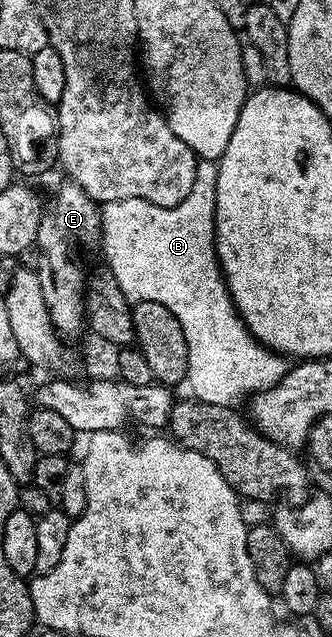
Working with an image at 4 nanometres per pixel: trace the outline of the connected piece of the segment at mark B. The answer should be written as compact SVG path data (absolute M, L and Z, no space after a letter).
M199 159L197 177L193 189L181 205L162 207L140 199L126 199L102 204L101 248L105 266L117 277L121 293L125 293L128 303L134 305L141 301L157 301L165 305L169 313L177 317L189 345L189 369L186 386L191 386L190 394L209 405L235 407L256 391L264 391L277 385L285 377L289 366L288 360L278 351L263 346L254 339L243 324L231 294L227 292L227 282L223 280L223 271L219 268L219 258L215 252L215 205L217 203L218 162Z

